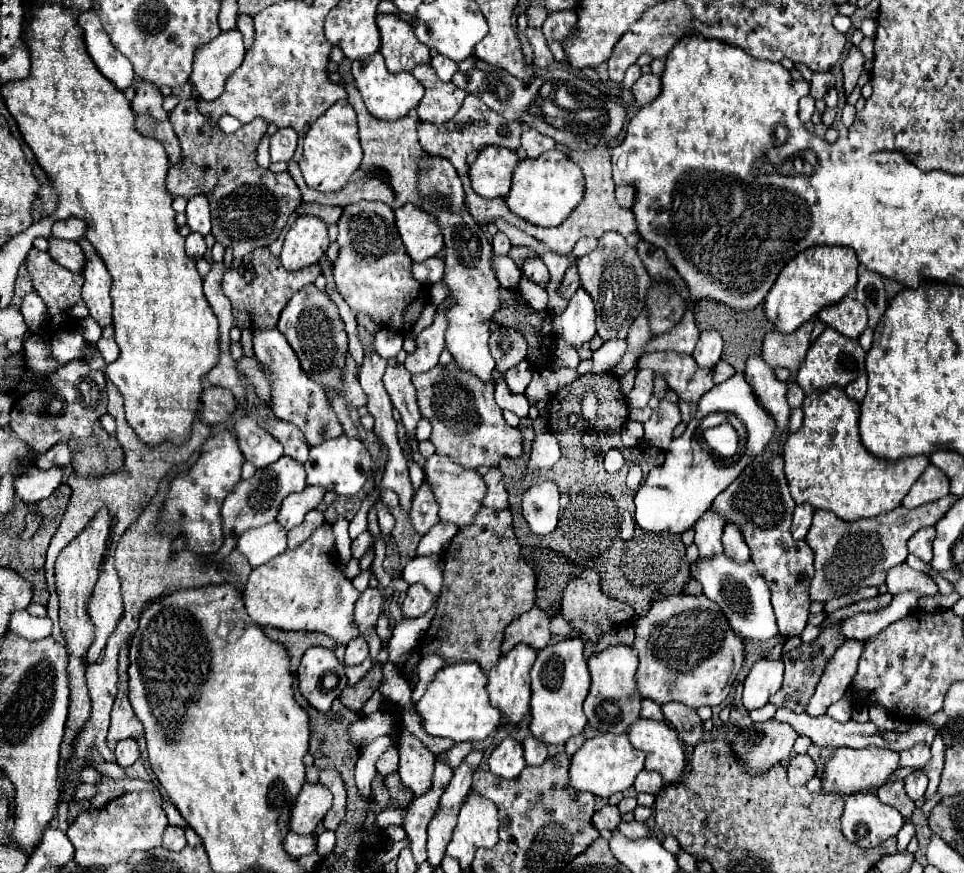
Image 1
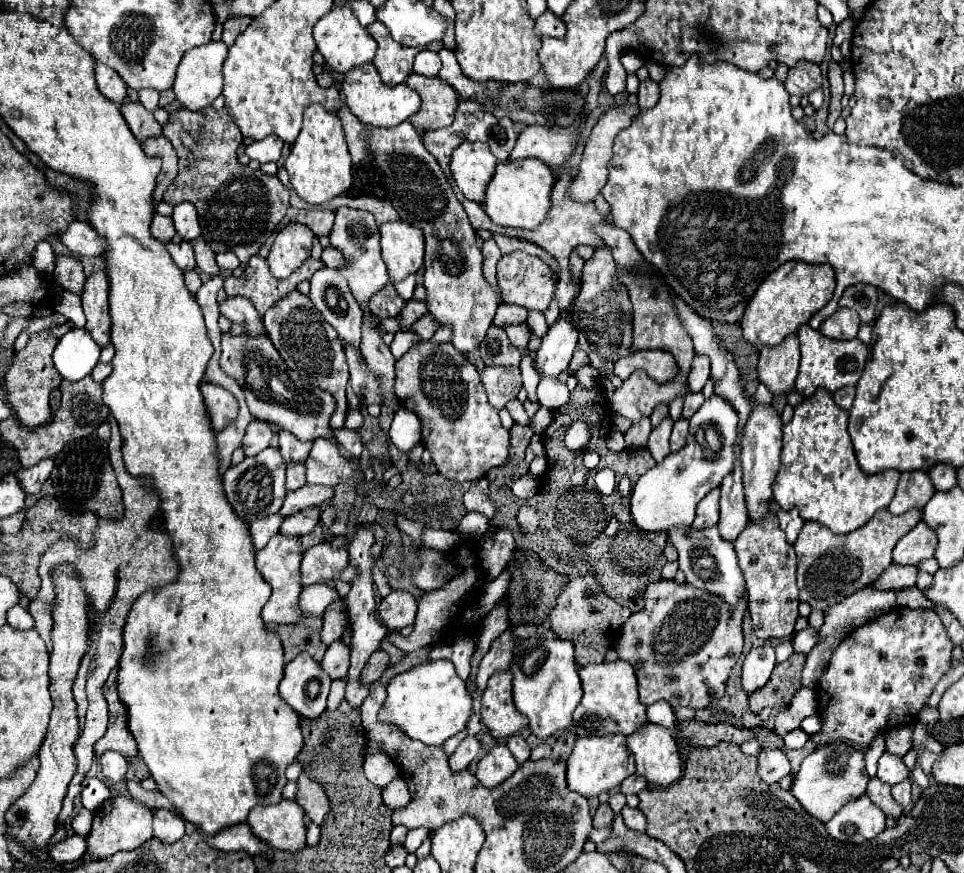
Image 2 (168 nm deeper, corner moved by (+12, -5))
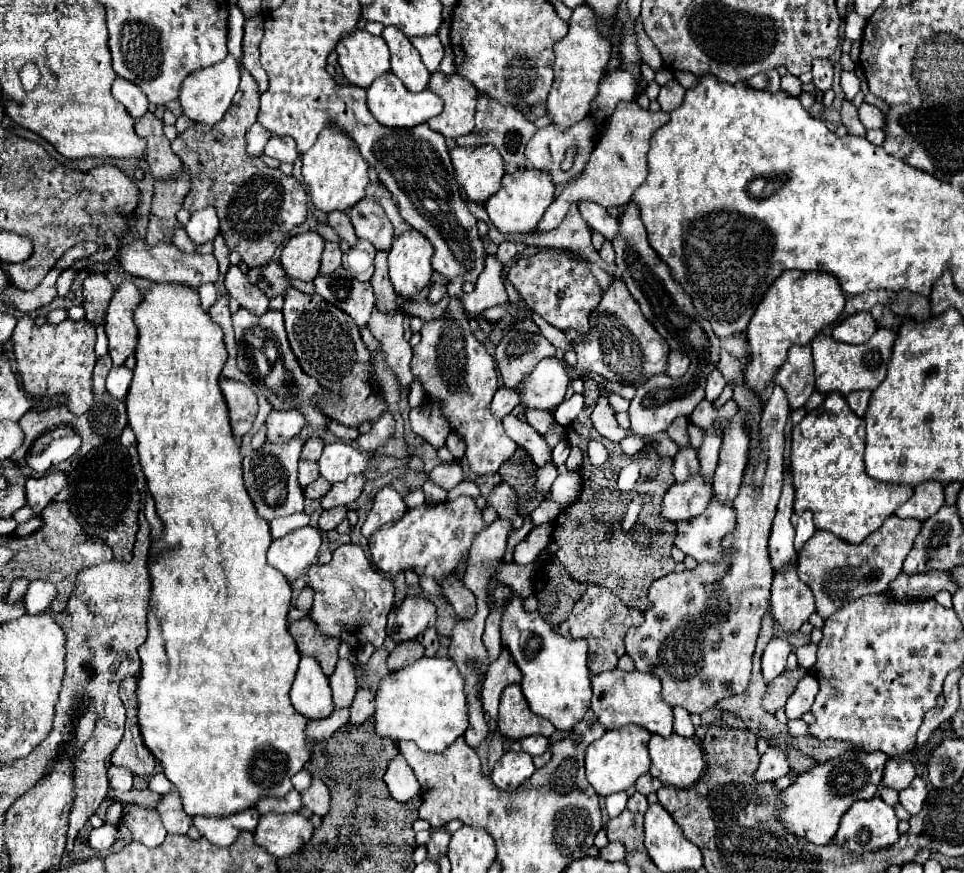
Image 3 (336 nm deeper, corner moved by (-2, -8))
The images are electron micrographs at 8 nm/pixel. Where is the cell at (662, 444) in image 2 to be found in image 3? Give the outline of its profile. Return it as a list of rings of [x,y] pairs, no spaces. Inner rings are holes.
[[[690,445],[680,447],[680,451],[676,453],[676,457],[672,461],[674,461],[672,473],[674,473],[676,481],[686,481],[690,475],[694,475],[694,473],[700,471],[698,457],[696,457],[696,449],[690,447]]]

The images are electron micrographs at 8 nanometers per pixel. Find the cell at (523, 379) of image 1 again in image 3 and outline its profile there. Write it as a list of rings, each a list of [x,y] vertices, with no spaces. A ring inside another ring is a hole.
[[[500,387],[498,393],[494,395],[494,401],[492,401],[492,411],[498,415],[498,417],[504,417],[508,413],[512,413],[512,409],[520,403],[518,399],[518,391],[516,389],[508,389],[508,387]]]

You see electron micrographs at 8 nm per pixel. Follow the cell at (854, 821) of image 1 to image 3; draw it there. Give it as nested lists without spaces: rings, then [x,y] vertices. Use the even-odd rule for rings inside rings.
[[[880,797],[854,803],[842,817],[836,841],[852,853],[876,851],[898,841],[898,819],[894,809]]]

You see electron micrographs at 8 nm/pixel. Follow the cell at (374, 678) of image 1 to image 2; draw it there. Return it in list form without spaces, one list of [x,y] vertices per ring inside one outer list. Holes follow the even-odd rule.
[[[376,650],[376,652],[368,658],[368,662],[366,662],[364,670],[362,670],[362,684],[368,686],[370,682],[376,682],[376,680],[384,674],[384,670],[386,670],[388,666],[390,666],[390,656],[388,656],[388,652]]]

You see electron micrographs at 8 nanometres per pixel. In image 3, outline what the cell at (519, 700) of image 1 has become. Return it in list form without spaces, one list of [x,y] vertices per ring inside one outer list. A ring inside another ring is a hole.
[[[518,683],[506,687],[500,699],[500,715],[498,715],[498,729],[504,737],[510,739],[524,739],[528,735],[544,735],[550,737],[556,729],[550,721],[540,719],[534,715],[522,695]]]

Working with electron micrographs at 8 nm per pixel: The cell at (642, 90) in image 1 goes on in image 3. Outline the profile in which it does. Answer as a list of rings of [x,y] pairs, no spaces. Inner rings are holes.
[[[668,81],[662,89],[660,89],[660,95],[658,95],[658,103],[662,107],[662,111],[670,113],[674,109],[678,109],[684,101],[684,87],[678,83],[678,81]]]

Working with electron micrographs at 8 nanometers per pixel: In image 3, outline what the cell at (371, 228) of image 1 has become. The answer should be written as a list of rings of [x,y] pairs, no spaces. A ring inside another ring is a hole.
[[[362,199],[350,209],[350,219],[356,229],[358,239],[366,239],[376,251],[390,251],[394,233],[382,207],[370,199]]]

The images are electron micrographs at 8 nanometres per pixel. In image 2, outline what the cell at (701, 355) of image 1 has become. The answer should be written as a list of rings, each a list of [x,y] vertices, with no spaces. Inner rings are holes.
[[[694,356],[692,370],[690,370],[690,376],[688,376],[690,392],[702,392],[708,378],[710,378],[710,360],[708,360],[708,356]]]

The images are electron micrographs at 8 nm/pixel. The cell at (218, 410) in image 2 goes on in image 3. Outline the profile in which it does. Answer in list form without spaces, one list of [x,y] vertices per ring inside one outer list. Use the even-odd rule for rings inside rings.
[[[220,379],[220,389],[230,409],[230,423],[232,423],[234,437],[246,435],[252,429],[258,413],[256,393],[248,389],[244,383],[230,381],[230,379]]]

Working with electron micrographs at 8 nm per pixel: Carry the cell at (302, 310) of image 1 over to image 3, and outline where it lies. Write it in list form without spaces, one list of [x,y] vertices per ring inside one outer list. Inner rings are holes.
[[[294,287],[286,291],[282,315],[290,347],[300,367],[308,375],[316,377],[322,387],[344,395],[342,403],[338,403],[336,407],[326,407],[326,415],[346,427],[358,427],[368,419],[376,421],[386,411],[386,403],[370,387],[370,355],[360,339],[356,323],[344,311],[338,311],[338,307],[326,303],[320,295],[306,295]]]

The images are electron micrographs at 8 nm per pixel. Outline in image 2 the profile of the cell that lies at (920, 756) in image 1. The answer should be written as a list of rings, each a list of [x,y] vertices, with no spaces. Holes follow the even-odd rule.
[[[884,752],[884,754],[880,756],[880,760],[878,760],[878,774],[876,774],[876,776],[878,776],[884,784],[894,786],[894,784],[906,780],[908,774],[910,774],[910,772],[908,772],[908,768],[906,768],[906,764],[904,764],[904,760],[902,760],[900,756],[894,756],[894,754],[890,754],[890,752]]]

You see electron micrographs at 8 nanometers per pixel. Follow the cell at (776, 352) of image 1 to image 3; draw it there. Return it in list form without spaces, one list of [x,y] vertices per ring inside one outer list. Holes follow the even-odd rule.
[[[794,345],[794,347],[790,347],[788,359],[776,371],[774,383],[784,389],[792,409],[804,407],[808,397],[814,393],[812,349],[808,345]]]

